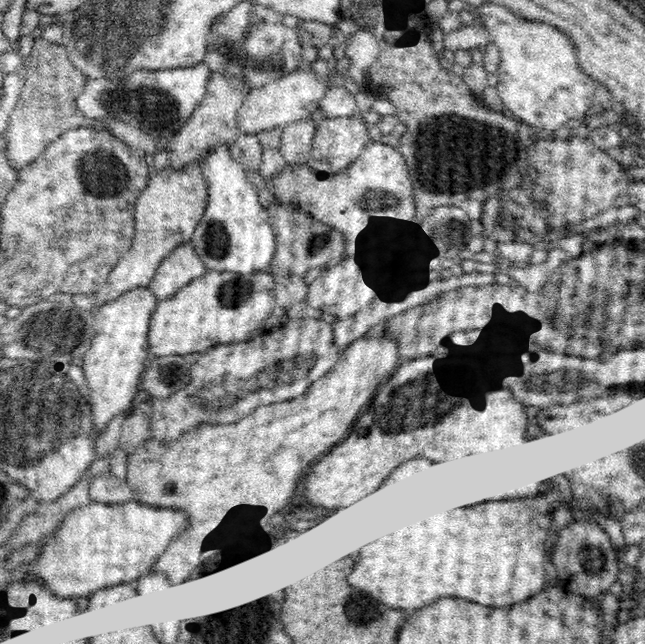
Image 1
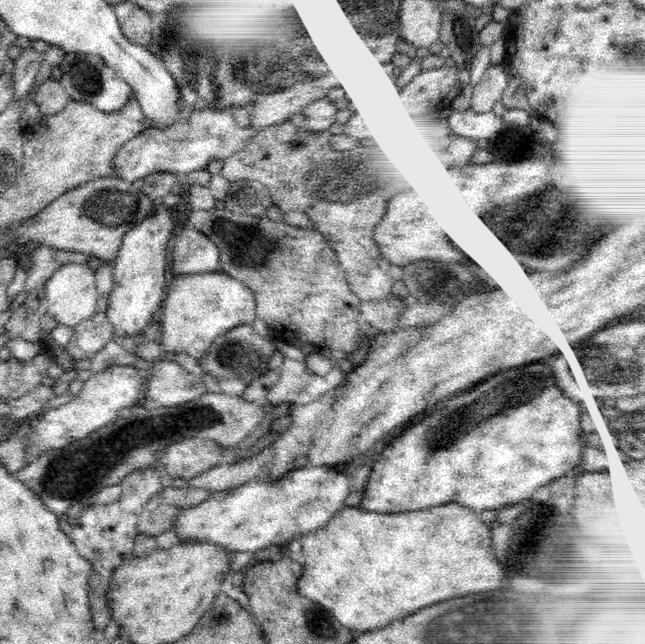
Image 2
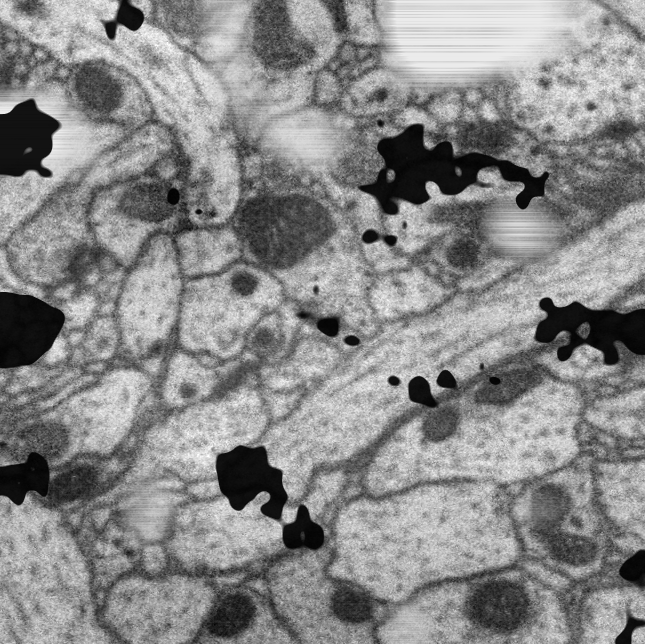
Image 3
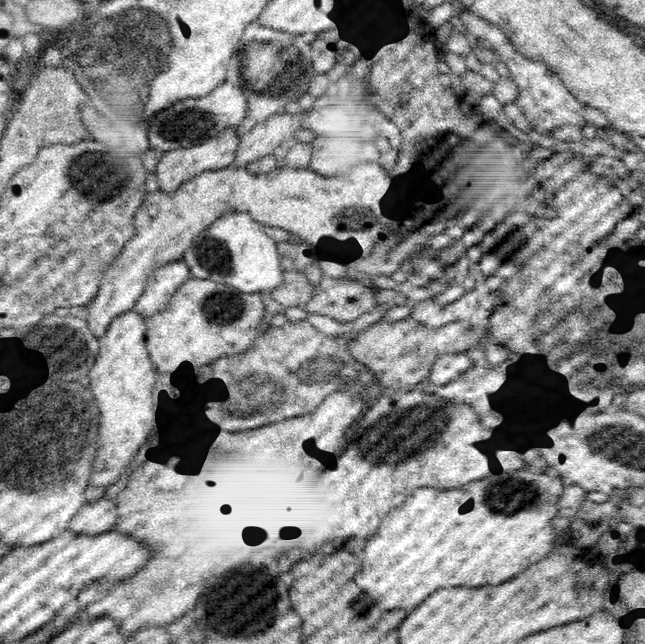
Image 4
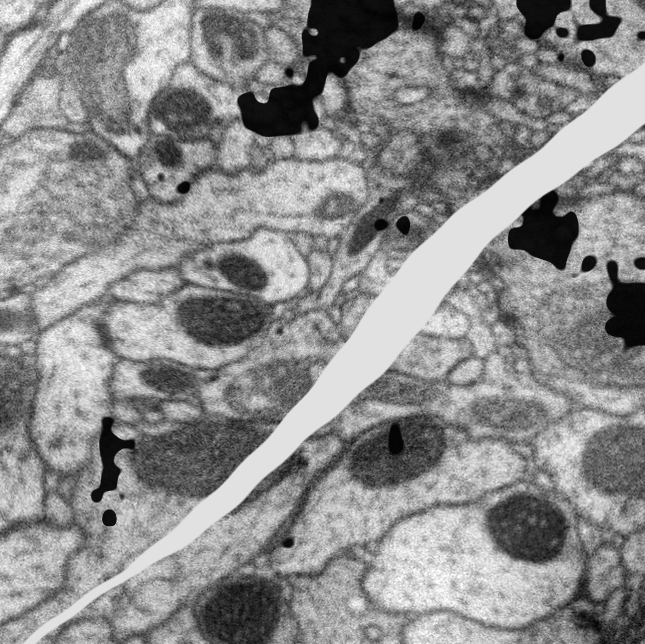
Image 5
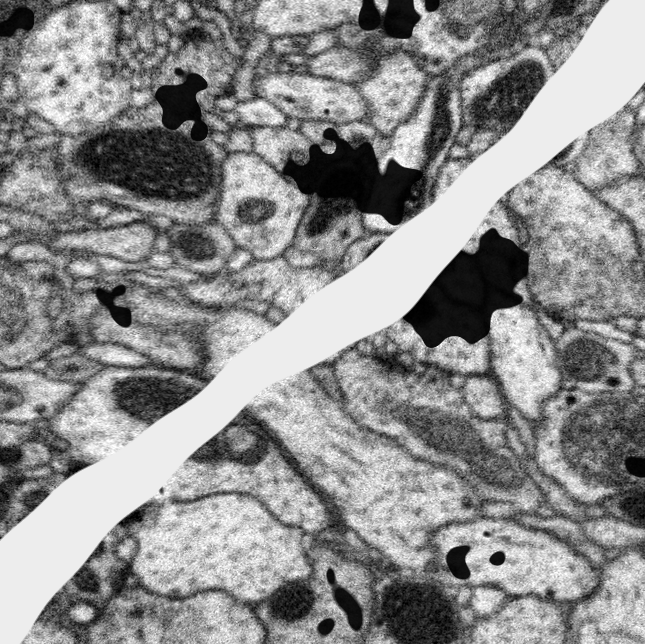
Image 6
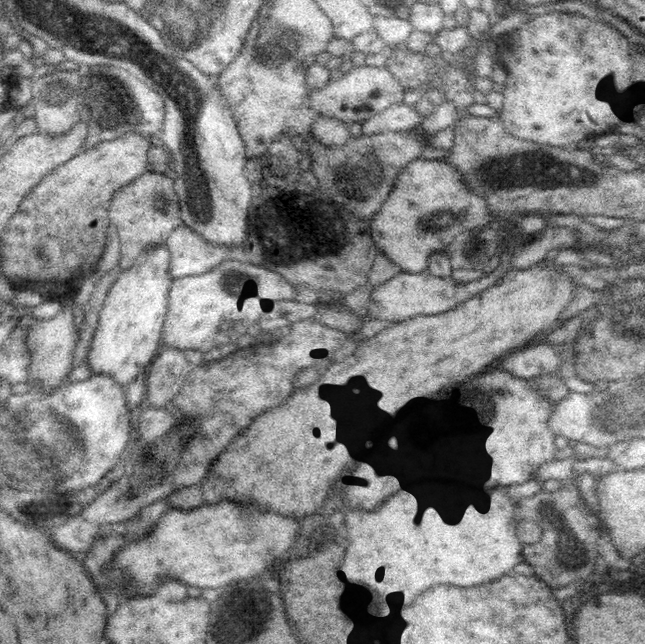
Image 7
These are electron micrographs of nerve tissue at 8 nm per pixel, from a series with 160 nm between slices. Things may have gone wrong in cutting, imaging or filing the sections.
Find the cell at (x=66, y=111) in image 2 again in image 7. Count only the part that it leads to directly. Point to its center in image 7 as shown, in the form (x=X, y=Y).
(x=35, y=156)

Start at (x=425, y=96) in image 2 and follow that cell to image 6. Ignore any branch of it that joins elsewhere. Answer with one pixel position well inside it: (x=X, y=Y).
(x=309, y=98)

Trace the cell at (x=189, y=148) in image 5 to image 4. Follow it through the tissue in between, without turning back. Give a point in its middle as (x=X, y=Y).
(x=175, y=168)

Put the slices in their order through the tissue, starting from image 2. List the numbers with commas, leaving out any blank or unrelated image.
2, 3, 7, 6, 1, 4, 5

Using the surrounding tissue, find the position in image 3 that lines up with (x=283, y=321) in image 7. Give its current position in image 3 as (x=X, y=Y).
(x=283, y=325)

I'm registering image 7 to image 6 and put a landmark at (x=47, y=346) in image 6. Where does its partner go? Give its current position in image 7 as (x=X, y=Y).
(x=552, y=356)

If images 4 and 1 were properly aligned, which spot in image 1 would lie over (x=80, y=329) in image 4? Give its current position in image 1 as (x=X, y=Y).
(x=72, y=316)

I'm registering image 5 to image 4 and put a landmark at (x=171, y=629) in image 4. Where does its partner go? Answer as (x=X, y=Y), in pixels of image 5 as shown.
(x=169, y=631)

